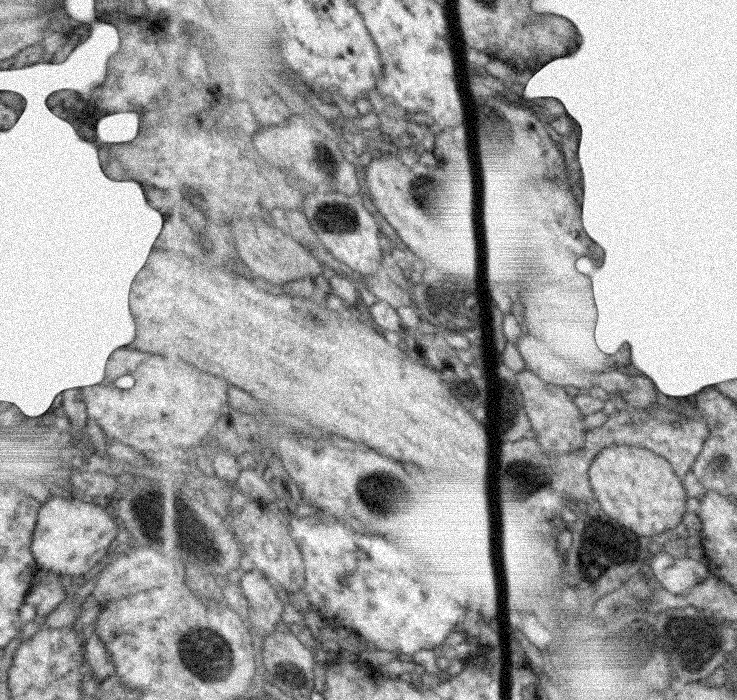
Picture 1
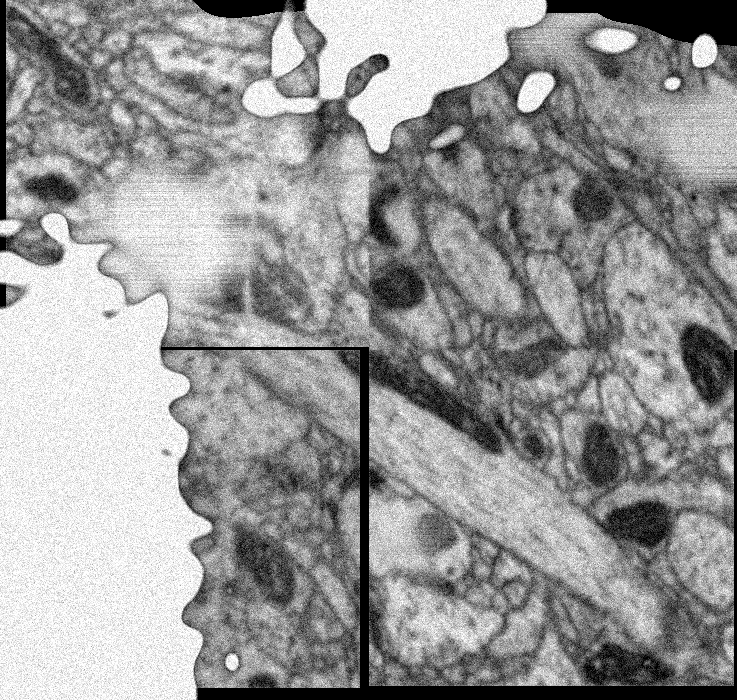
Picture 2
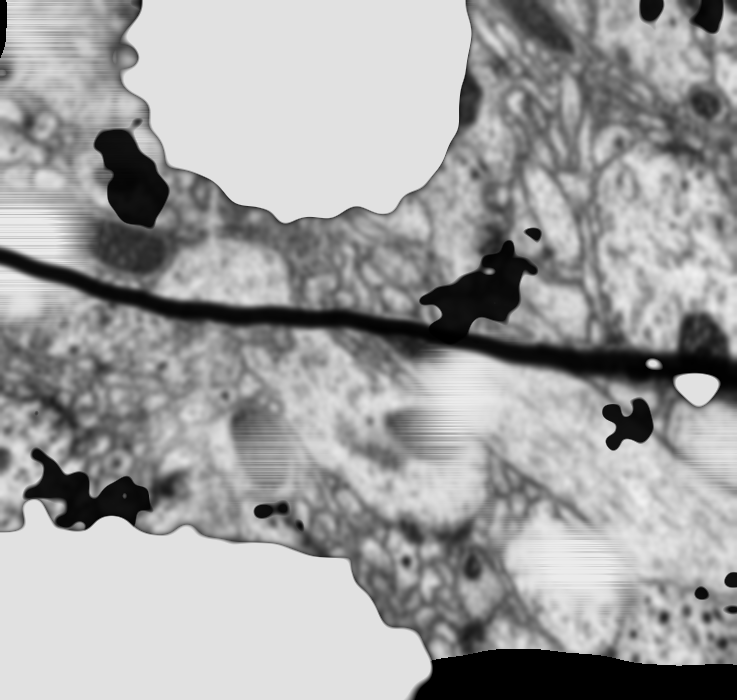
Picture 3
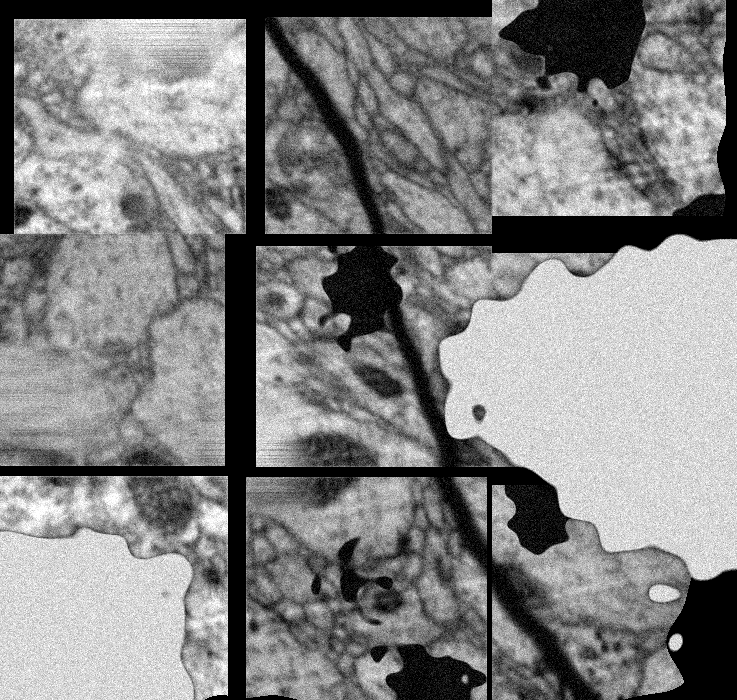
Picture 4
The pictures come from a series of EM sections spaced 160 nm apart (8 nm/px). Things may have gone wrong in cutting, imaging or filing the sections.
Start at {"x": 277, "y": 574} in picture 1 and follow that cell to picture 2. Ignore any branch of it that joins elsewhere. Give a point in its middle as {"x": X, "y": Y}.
{"x": 337, "y": 595}

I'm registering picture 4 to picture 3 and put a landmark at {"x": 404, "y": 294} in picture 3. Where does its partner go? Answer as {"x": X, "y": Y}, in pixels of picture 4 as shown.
{"x": 299, "y": 288}

